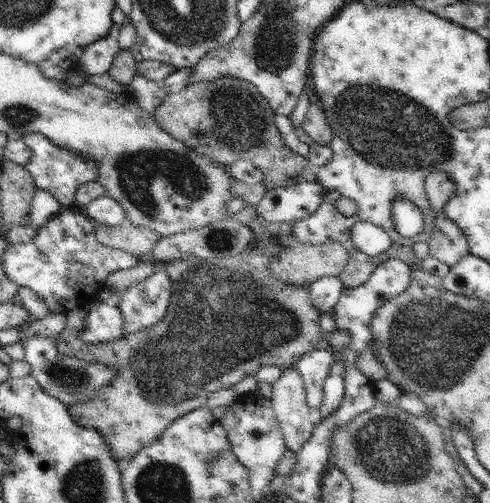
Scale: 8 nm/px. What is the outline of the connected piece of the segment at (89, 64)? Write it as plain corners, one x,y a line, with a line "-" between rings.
114,23
106,38
96,41
91,48
86,48
77,67
84,75
101,75
110,70
114,57
121,49
119,34
122,27

